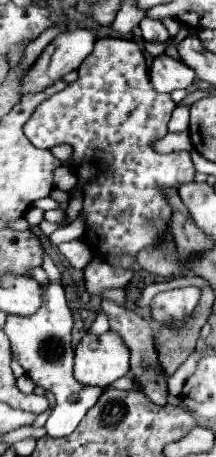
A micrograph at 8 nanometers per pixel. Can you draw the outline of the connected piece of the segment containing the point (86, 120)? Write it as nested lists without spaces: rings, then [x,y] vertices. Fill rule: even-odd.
[[[98,39],[94,61],[84,61],[78,73],[78,81],[34,111],[24,133],[42,149],[60,143],[74,147],[70,163],[84,179],[86,243],[102,257],[110,253],[138,255],[140,249],[162,241],[162,233],[168,229],[170,205],[162,189],[194,181],[190,153],[160,155],[152,151],[152,141],[168,133],[166,125],[176,103],[170,95],[154,91],[142,49],[132,39]]]

